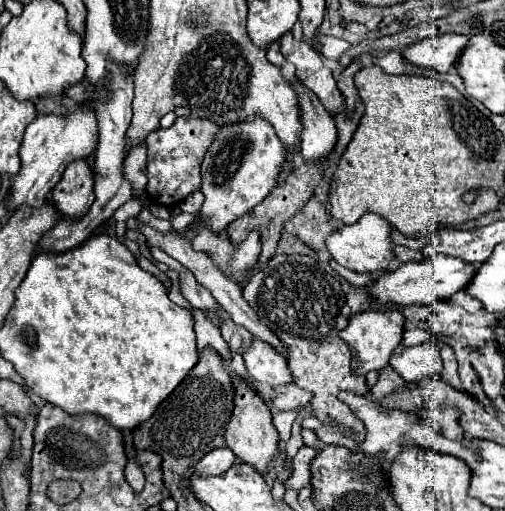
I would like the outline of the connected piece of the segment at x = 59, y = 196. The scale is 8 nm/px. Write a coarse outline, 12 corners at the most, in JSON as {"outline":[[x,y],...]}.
{"outline":[[70,163],[52,191],[62,217],[80,219],[94,203],[94,173]]}

